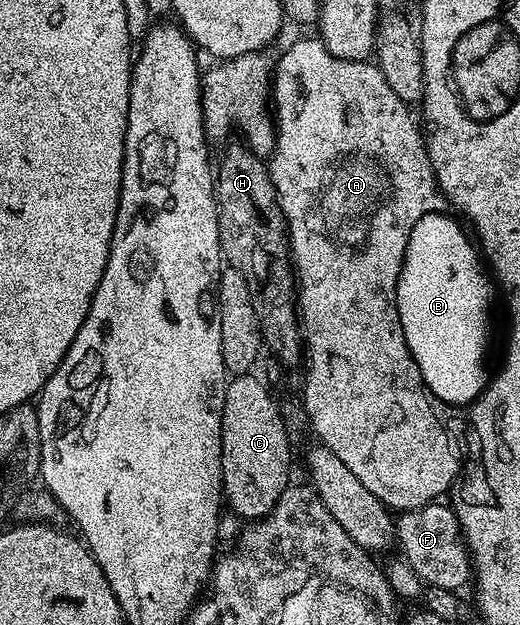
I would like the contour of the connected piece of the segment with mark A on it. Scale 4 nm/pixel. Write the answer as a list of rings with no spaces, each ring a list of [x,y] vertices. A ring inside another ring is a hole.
[[[299,38],[281,55],[272,68],[272,116],[276,121],[276,135],[274,151],[268,157],[268,167],[282,217],[286,220],[286,228],[290,233],[291,259],[298,265],[302,278],[302,301],[306,318],[300,323],[304,333],[306,381],[302,384],[300,395],[310,419],[308,428],[313,435],[314,432],[318,435],[317,443],[332,450],[332,454],[336,454],[336,458],[340,458],[340,462],[344,462],[344,466],[348,466],[348,470],[352,470],[352,474],[356,474],[356,478],[360,478],[360,482],[364,482],[364,486],[368,486],[368,490],[372,490],[372,494],[376,494],[376,498],[380,498],[380,502],[387,508],[399,513],[422,508],[426,504],[435,503],[446,491],[447,495],[460,476],[459,457],[457,460],[450,453],[450,440],[434,413],[435,401],[427,391],[421,372],[405,344],[404,331],[400,326],[400,318],[397,317],[396,288],[409,235],[420,222],[420,218],[441,209],[441,204],[444,204],[444,197],[438,191],[438,179],[434,176],[430,155],[426,149],[424,132],[416,116],[414,121],[414,116],[410,113],[411,105],[400,99],[392,86],[388,86],[388,78],[384,78],[377,63],[334,57],[321,38]]]

